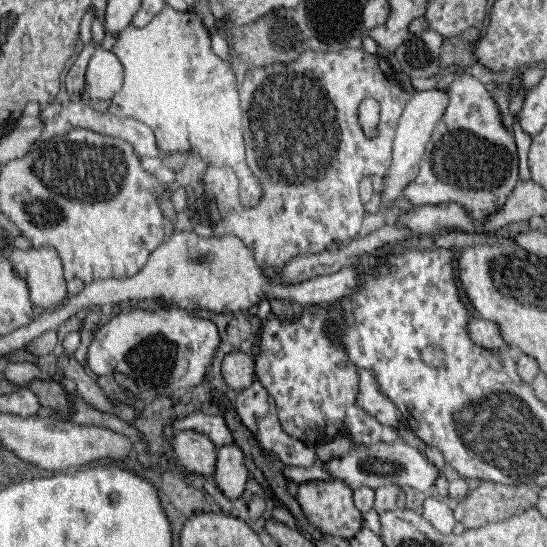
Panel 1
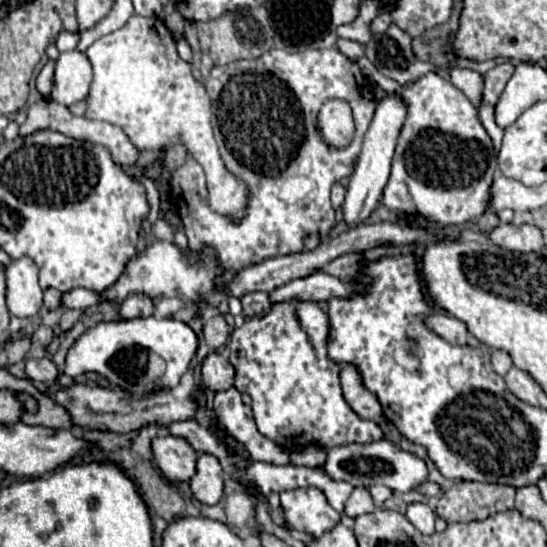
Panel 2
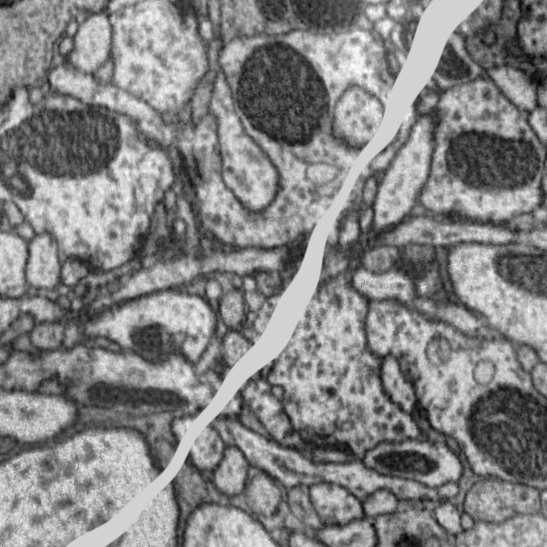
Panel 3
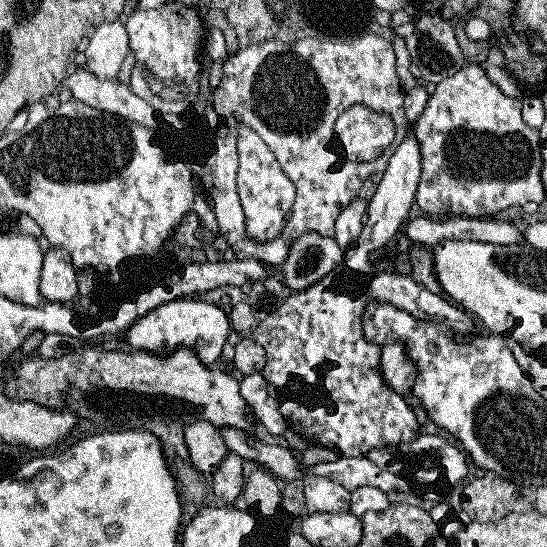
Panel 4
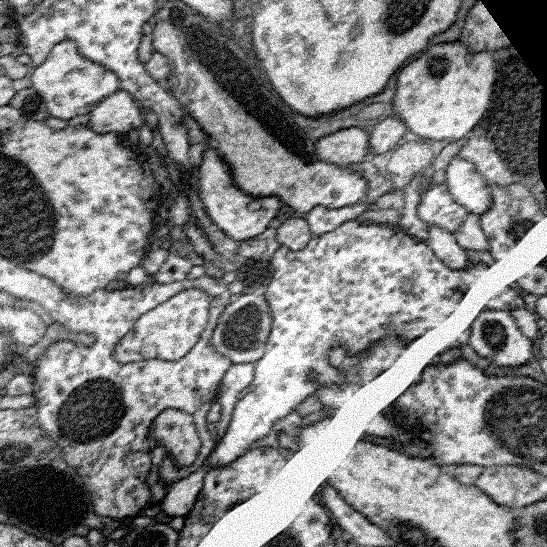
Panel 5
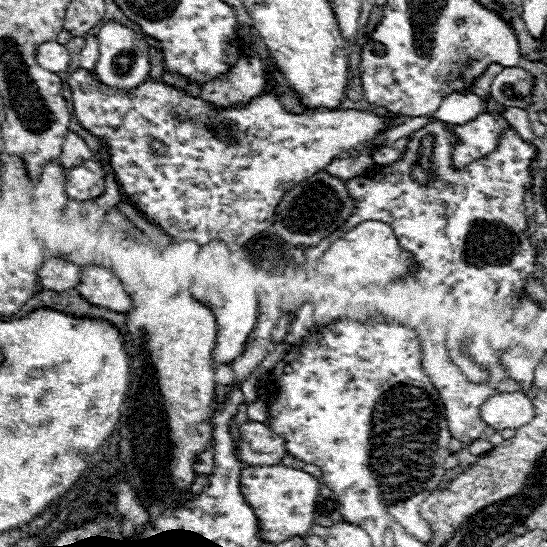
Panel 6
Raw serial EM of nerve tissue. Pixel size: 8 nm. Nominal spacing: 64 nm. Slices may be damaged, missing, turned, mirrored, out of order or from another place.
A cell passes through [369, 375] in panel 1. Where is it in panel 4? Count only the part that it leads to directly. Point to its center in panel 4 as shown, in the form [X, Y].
[400, 370]

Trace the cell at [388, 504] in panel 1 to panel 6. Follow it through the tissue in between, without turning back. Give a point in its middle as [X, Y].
[74, 152]

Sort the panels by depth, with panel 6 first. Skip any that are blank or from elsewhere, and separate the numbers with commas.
6, 5, 4, 3, 2, 1

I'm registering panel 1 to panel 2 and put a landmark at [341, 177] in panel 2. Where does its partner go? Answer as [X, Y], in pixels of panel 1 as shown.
[371, 178]

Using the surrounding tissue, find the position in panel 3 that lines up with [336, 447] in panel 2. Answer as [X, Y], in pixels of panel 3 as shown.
[366, 441]

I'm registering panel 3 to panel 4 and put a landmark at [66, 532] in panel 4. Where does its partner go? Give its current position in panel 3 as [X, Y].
[55, 524]

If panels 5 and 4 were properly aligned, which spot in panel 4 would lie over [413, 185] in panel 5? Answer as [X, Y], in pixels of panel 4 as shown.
[288, 483]

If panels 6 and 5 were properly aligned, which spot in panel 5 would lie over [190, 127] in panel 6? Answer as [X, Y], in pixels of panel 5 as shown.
[396, 322]

